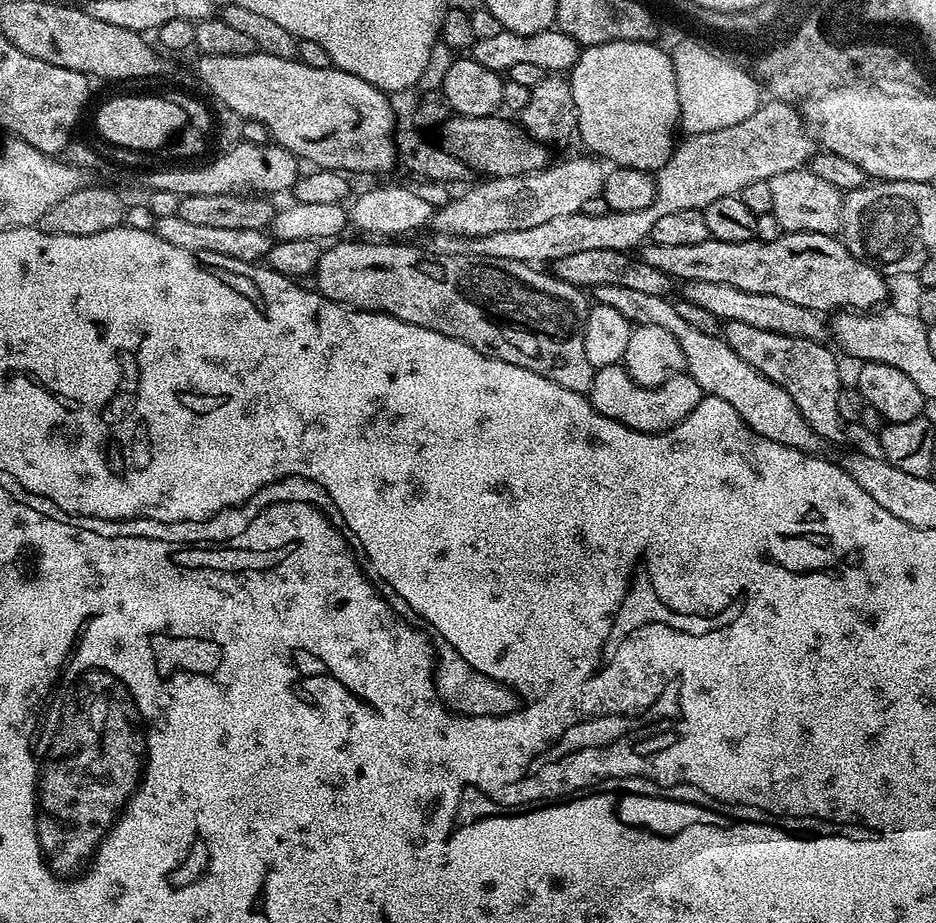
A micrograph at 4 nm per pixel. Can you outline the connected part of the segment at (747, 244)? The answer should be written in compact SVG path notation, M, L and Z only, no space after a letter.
M784 232L778 238L774 238L774 242L758 239L724 242L709 238L702 242L694 242L690 246L662 246L645 242L640 245L638 255L642 262L646 262L646 266L656 266L676 282L722 282L726 286L738 286L738 290L750 290L752 294L774 294L774 298L786 298L786 302L806 306L821 314L832 314L837 310L876 310L887 301L884 299L888 296L889 281L884 273L867 260L860 260L854 254L850 254L843 239L826 234Z

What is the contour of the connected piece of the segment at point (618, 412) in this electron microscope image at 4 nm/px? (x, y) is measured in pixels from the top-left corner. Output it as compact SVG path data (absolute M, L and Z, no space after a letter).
M618 363L597 368L592 388L586 395L594 410L598 410L606 418L619 420L621 424L639 432L665 432L681 424L706 394L698 386L698 382L694 382L694 378L687 374L674 376L656 388L647 388L636 384L623 363Z

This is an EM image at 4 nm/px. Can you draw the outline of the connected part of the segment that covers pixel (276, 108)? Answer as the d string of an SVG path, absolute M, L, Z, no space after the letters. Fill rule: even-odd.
M259 50L246 54L245 56L205 56L199 57L200 61L196 64L196 76L229 108L232 112L237 112L237 117L246 120L257 120L266 126L269 137L275 143L281 144L286 150L290 150L301 161L307 162L309 165L318 168L329 168L335 172L345 174L373 174L372 172L388 172L392 167L397 167L398 157L396 154L396 133L398 131L398 121L396 112L393 108L393 101L390 99L389 93L384 92L381 88L375 88L370 82L366 82L362 78L358 78L349 72L343 72L338 67L330 67L326 70L314 70L314 66L306 66L300 63L299 59L293 58L274 58L270 54Z

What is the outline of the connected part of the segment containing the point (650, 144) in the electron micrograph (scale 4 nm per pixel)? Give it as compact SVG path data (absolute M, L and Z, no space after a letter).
M629 40L594 44L581 51L570 73L578 140L580 136L589 153L605 161L613 160L611 163L621 168L655 173L672 157L672 150L678 143L680 110L675 70L671 55L667 51L664 53L658 45L656 42L647 44Z

